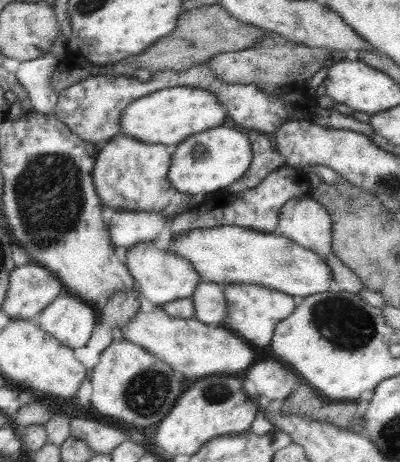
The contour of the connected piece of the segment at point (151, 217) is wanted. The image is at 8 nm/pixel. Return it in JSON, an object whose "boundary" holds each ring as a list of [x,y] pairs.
{"boundary":[[[116,211],[110,216],[107,224],[110,242],[116,248],[124,246],[129,249],[138,243],[156,240],[167,219],[161,212]]]}

